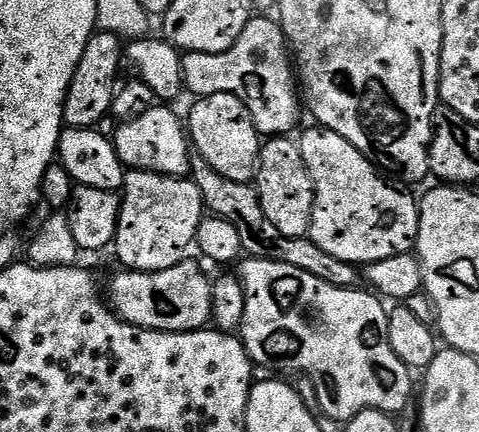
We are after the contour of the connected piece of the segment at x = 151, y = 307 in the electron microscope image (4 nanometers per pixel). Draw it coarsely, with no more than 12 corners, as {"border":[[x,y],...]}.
{"border":[[192,261],[119,269],[109,306],[147,331],[211,323],[210,278]]}

